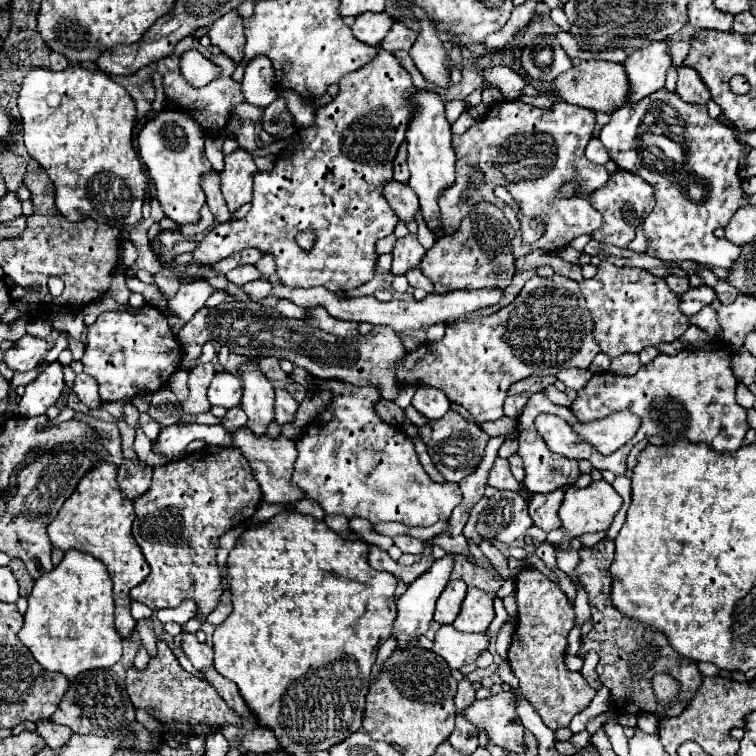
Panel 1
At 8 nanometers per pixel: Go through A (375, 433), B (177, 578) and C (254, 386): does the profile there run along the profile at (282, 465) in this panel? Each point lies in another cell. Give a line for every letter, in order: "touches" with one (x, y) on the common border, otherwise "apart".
A: touches (293, 469)
B: touches (251, 469)
C: touches (253, 432)

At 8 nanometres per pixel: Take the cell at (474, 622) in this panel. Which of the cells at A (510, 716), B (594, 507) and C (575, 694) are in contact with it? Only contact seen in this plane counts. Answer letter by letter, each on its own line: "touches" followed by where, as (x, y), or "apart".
A: apart
B: apart
C: apart

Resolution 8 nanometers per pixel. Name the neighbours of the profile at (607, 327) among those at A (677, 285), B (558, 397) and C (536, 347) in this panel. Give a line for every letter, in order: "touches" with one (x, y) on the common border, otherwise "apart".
A: touches (669, 288)
B: apart
C: touches (591, 317)

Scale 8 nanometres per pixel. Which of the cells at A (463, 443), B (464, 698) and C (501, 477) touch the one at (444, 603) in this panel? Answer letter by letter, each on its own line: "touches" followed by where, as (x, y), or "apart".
A: apart
B: apart
C: apart

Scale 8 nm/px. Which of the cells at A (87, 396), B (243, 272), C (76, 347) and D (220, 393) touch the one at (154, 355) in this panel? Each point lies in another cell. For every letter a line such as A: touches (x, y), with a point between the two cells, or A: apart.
A: touches (96, 382)
B: apart
C: touches (84, 352)
D: apart

